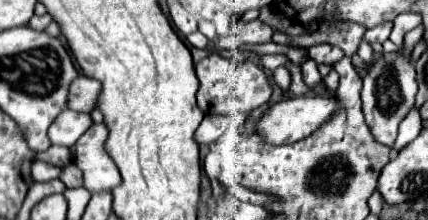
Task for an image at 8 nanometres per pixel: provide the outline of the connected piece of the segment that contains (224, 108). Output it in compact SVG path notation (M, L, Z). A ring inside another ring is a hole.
M211 53L195 65L199 77L199 91L196 94L197 105L205 115L231 115L231 113L249 113L271 99L273 85L263 69L251 61L227 59L219 53Z

